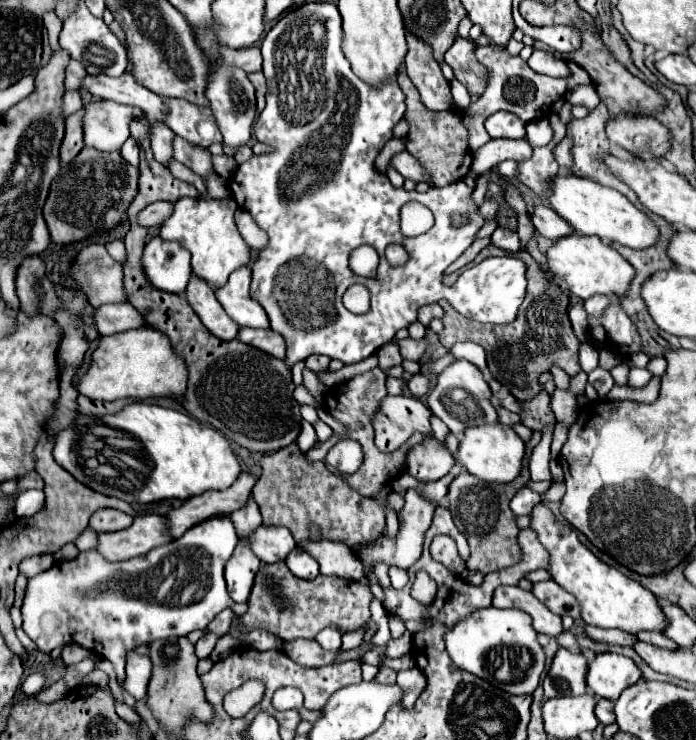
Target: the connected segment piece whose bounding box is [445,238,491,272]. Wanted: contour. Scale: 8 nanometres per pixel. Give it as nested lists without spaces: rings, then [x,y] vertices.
[[[479,238],[479,240],[475,240],[475,242],[473,242],[473,244],[471,244],[471,246],[469,246],[469,248],[455,260],[445,272],[455,272],[455,270],[459,270],[461,266],[467,266],[469,262],[473,262],[475,256],[477,256],[489,242],[491,242],[491,238]]]

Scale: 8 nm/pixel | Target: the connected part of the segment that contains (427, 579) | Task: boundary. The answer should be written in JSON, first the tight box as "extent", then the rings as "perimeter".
{"extent":[410,571,437,604],"perimeter":[[[425,571],[417,572],[415,579],[410,591],[411,596],[421,604],[433,602],[437,593],[437,583]]]}

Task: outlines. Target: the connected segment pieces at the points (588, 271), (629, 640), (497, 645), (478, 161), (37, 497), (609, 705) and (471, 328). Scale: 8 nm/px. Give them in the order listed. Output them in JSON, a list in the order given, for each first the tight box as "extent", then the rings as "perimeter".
[{"extent":[547,234,635,300],"perimeter":[[[571,234],[553,244],[547,252],[547,272],[551,278],[563,278],[569,290],[587,300],[595,294],[603,296],[625,296],[629,292],[631,280],[635,278],[635,268],[609,244],[597,236]]]},{"extent":[585,626,637,646],"perimeter":[[[585,626],[585,632],[589,638],[605,644],[619,644],[619,646],[633,646],[637,642],[637,636],[629,636],[621,630],[599,630],[593,626]]]},{"extent":[447,606,545,694],"perimeter":[[[495,606],[477,610],[447,634],[451,660],[471,674],[489,680],[509,694],[533,694],[545,668],[545,652],[537,642],[531,616],[521,610],[499,610]]]},{"extent":[471,140,531,174],"perimeter":[[[489,140],[485,146],[473,152],[471,170],[477,174],[483,174],[503,160],[523,162],[523,160],[529,160],[529,156],[531,156],[531,150],[527,140]]]},{"extent":[15,490,45,518],"perimeter":[[[25,490],[25,492],[17,493],[17,510],[15,514],[21,518],[25,514],[33,516],[35,512],[39,512],[45,504],[45,498],[43,498],[43,492],[41,490]]]},{"extent":[595,700,615,724],"perimeter":[[[599,700],[595,714],[599,718],[599,722],[603,724],[613,724],[615,722],[615,712],[613,712],[613,702],[611,700]]]},{"extent":[439,252,581,400],"perimeter":[[[529,252],[515,254],[527,264],[529,270],[529,286],[527,296],[519,308],[517,318],[511,324],[493,326],[493,324],[481,324],[475,320],[469,320],[461,316],[447,300],[441,300],[439,306],[445,310],[441,322],[443,332],[439,334],[439,340],[445,348],[451,348],[455,342],[477,342],[487,352],[487,364],[491,374],[511,390],[511,394],[521,400],[533,400],[543,386],[539,384],[539,376],[543,372],[549,372],[551,366],[561,366],[561,358],[577,358],[581,340],[575,336],[569,320],[569,290],[563,290],[559,284],[547,278],[547,272],[531,258]]]}]

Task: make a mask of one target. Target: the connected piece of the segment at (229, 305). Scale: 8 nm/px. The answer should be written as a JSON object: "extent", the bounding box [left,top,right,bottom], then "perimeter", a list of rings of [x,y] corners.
{"extent":[215,268,269,328],"perimeter":[[[239,268],[233,272],[225,286],[215,290],[217,300],[225,308],[225,312],[239,324],[249,328],[269,328],[269,318],[261,304],[251,298],[251,268]]]}

